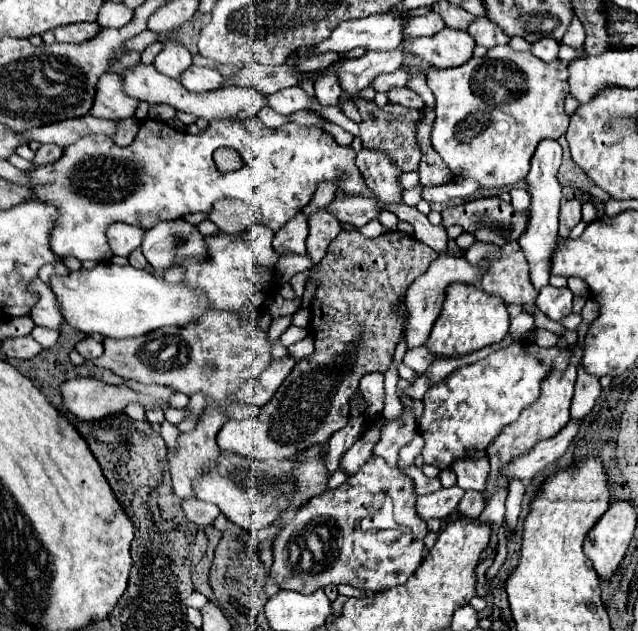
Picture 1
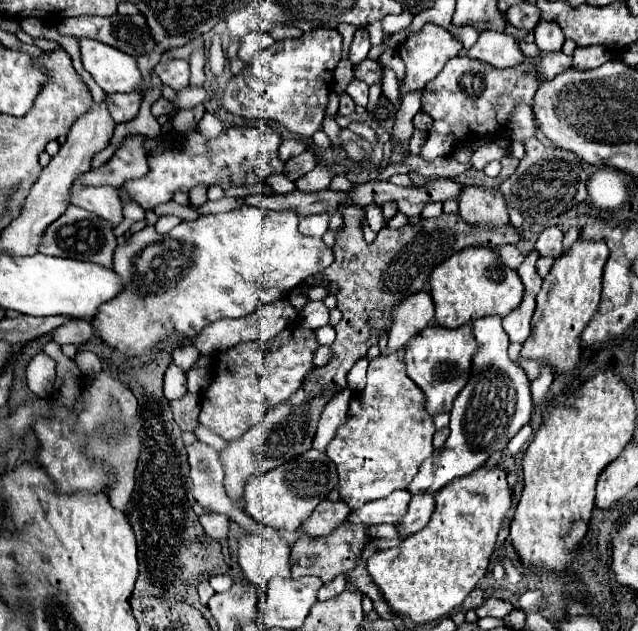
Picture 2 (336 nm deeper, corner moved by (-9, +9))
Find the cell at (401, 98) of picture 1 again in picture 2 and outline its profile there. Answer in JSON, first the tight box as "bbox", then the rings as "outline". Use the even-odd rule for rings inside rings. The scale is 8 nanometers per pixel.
{"bbox":[354,59,384,85],"outline":[[[364,59],[362,63],[354,65],[354,75],[356,75],[356,79],[366,81],[368,85],[382,85],[384,69],[380,67],[378,61],[374,61],[374,59]]]}

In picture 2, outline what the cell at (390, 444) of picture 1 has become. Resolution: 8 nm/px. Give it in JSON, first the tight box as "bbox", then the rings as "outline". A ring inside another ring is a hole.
{"bbox":[326,347,434,509],"outline":[[[402,347],[388,357],[378,357],[368,365],[368,385],[354,395],[350,419],[330,441],[326,453],[338,469],[340,497],[358,509],[370,501],[388,497],[396,489],[410,485],[418,467],[432,455],[434,423],[424,411],[424,393],[406,375]]]}

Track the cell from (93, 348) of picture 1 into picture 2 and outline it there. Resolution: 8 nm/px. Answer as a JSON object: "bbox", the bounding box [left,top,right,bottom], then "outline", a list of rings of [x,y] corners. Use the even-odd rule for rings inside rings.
{"bbox":[54,319,94,345],"outline":[[[72,319],[70,323],[54,329],[54,341],[60,345],[64,345],[64,343],[84,345],[92,335],[94,335],[92,323],[84,321],[84,319]]]}

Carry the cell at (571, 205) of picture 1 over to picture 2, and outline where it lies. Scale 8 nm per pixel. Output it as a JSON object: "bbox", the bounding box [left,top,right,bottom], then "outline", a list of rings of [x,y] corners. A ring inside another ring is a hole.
{"bbox":[536,227,564,257],"outline":[[[548,227],[540,233],[536,241],[536,249],[542,257],[560,257],[562,255],[562,239],[564,231],[560,227]]]}

